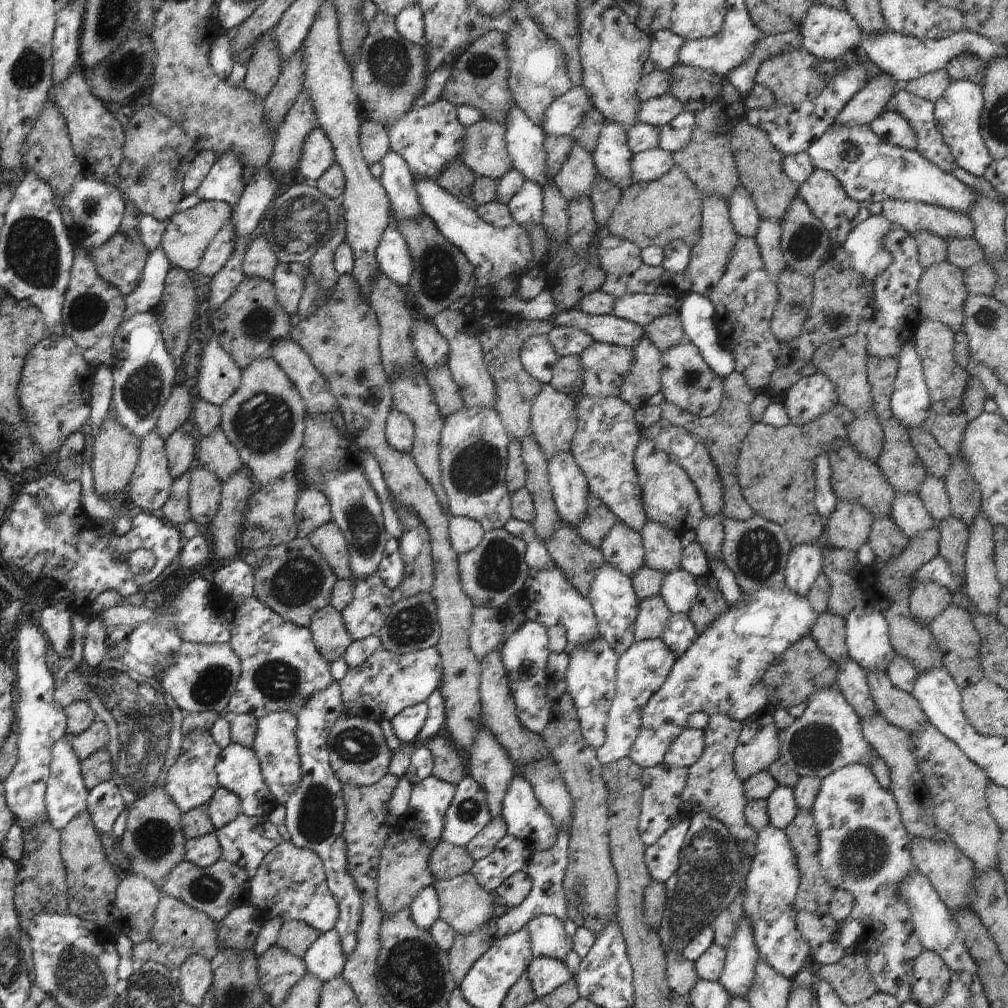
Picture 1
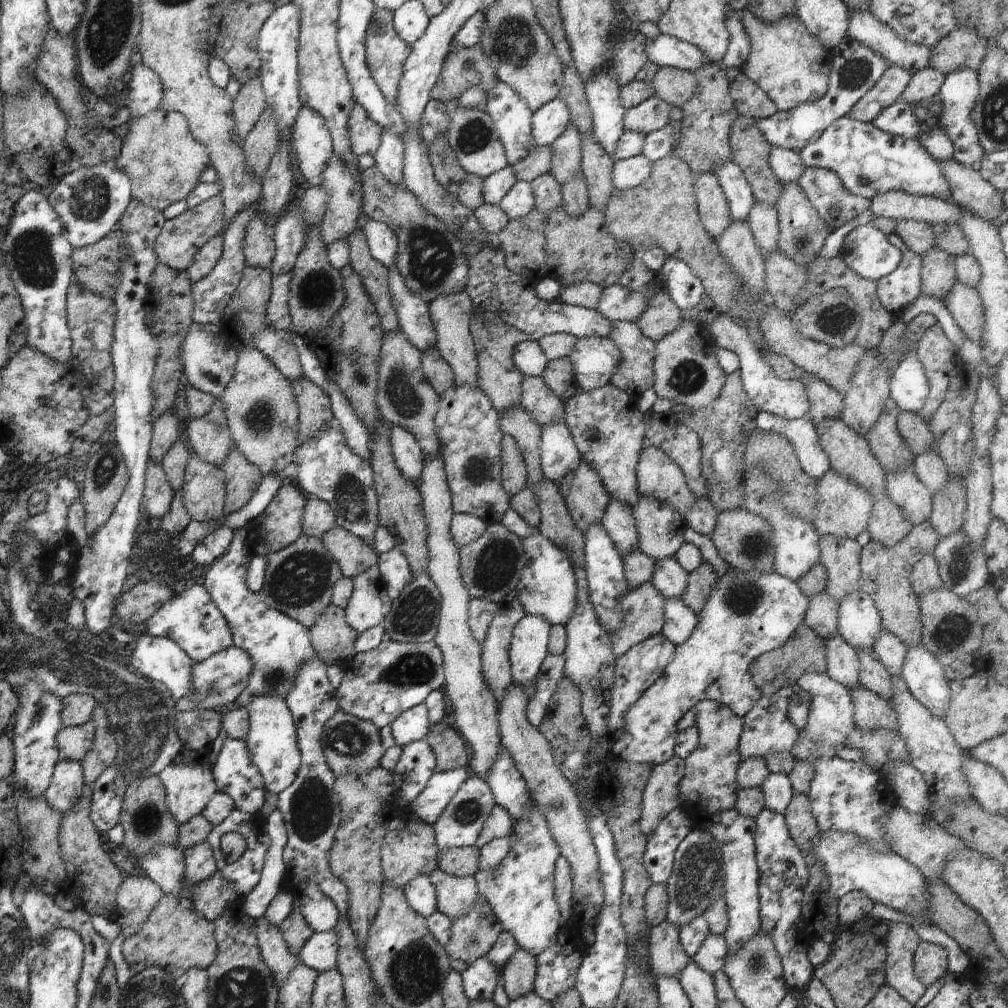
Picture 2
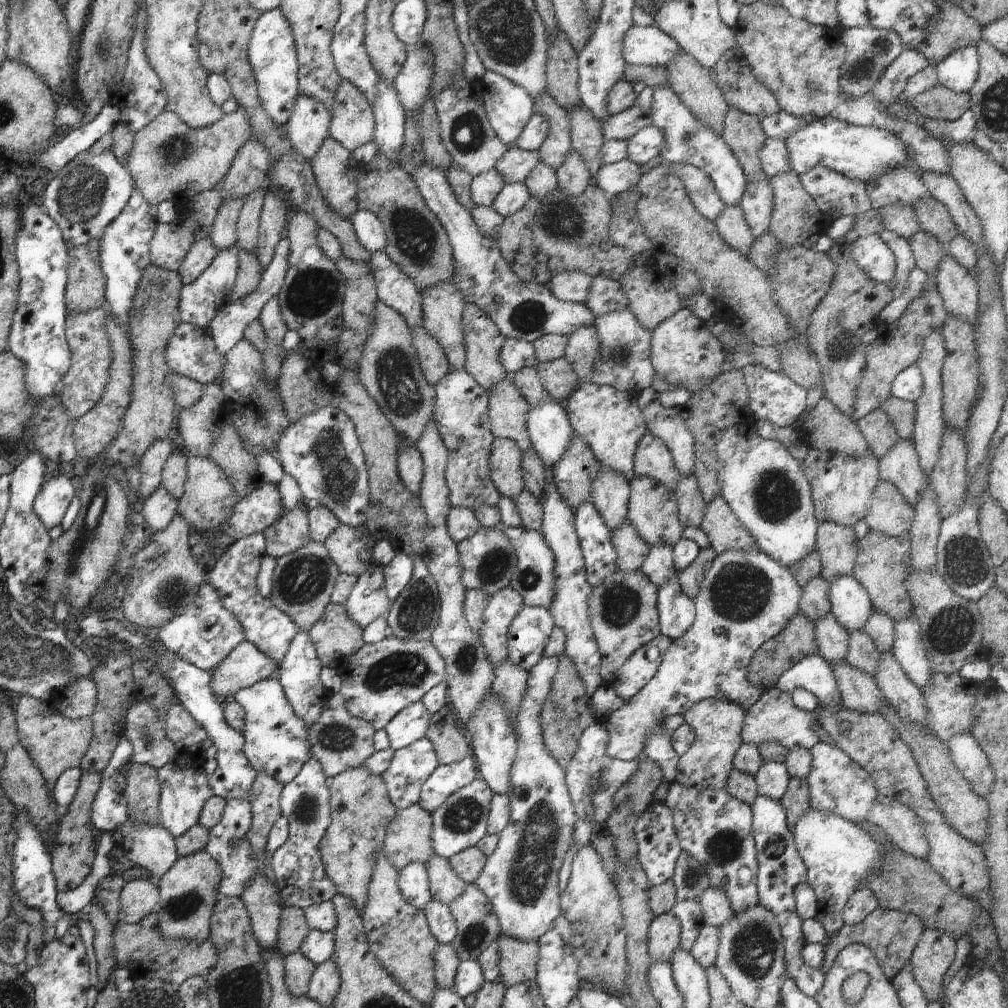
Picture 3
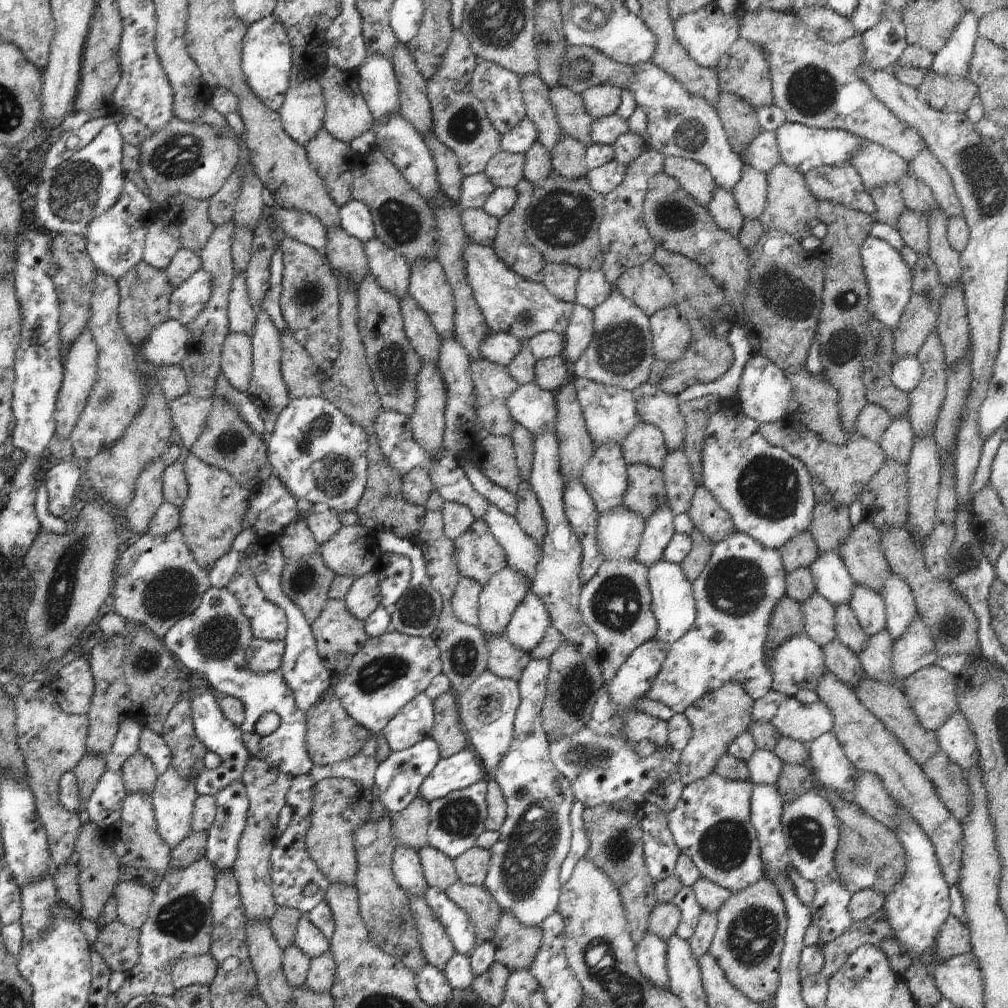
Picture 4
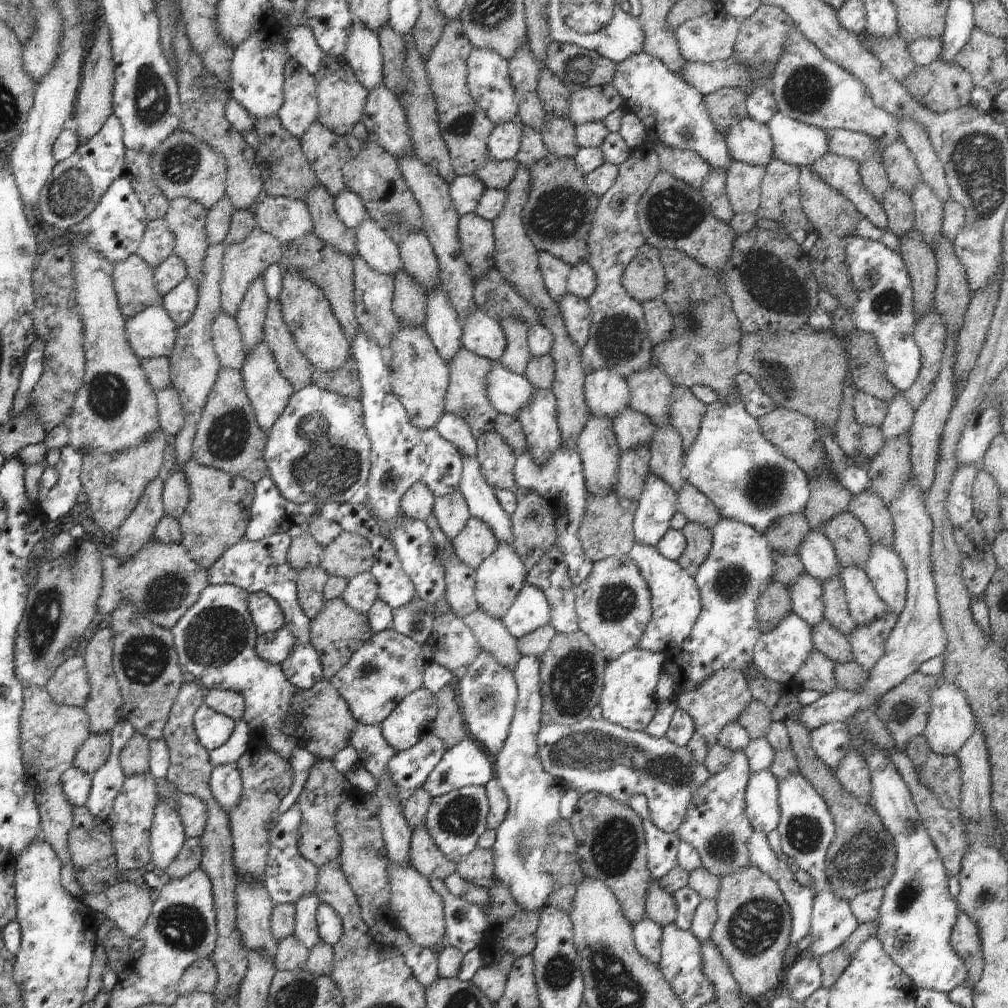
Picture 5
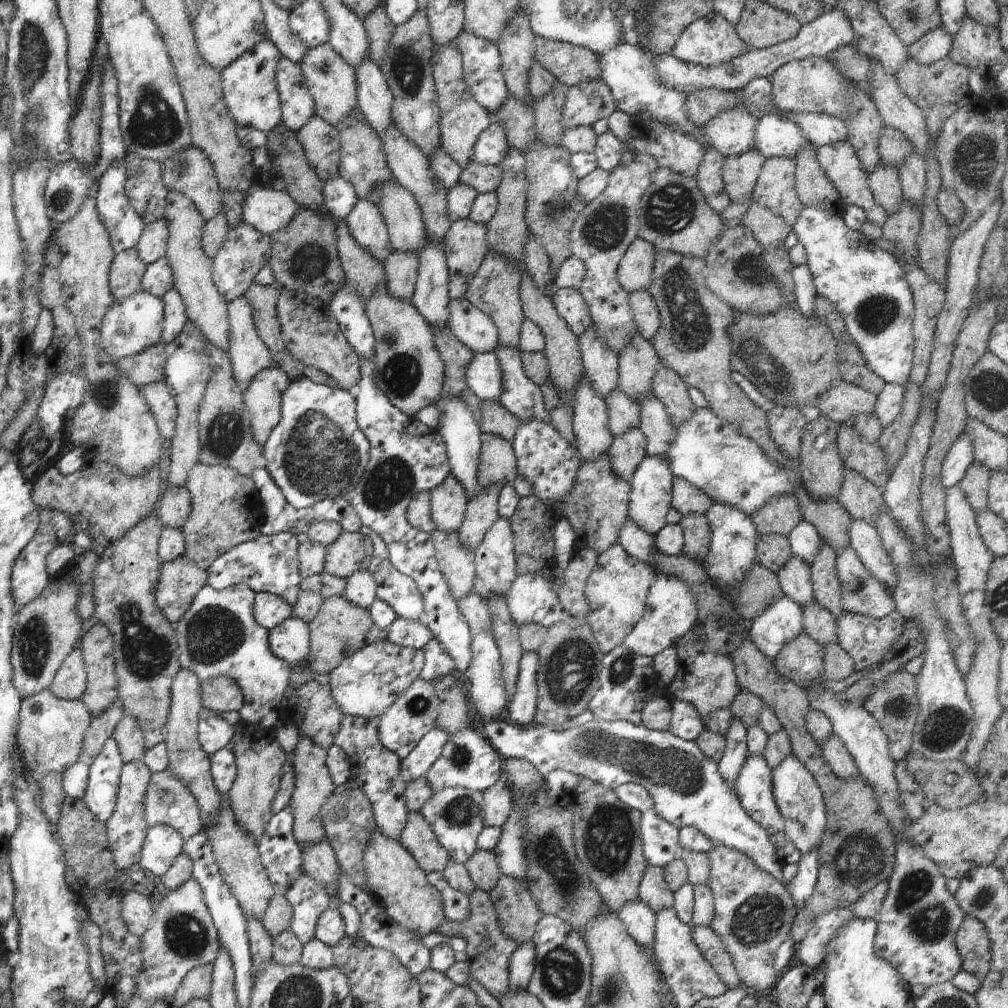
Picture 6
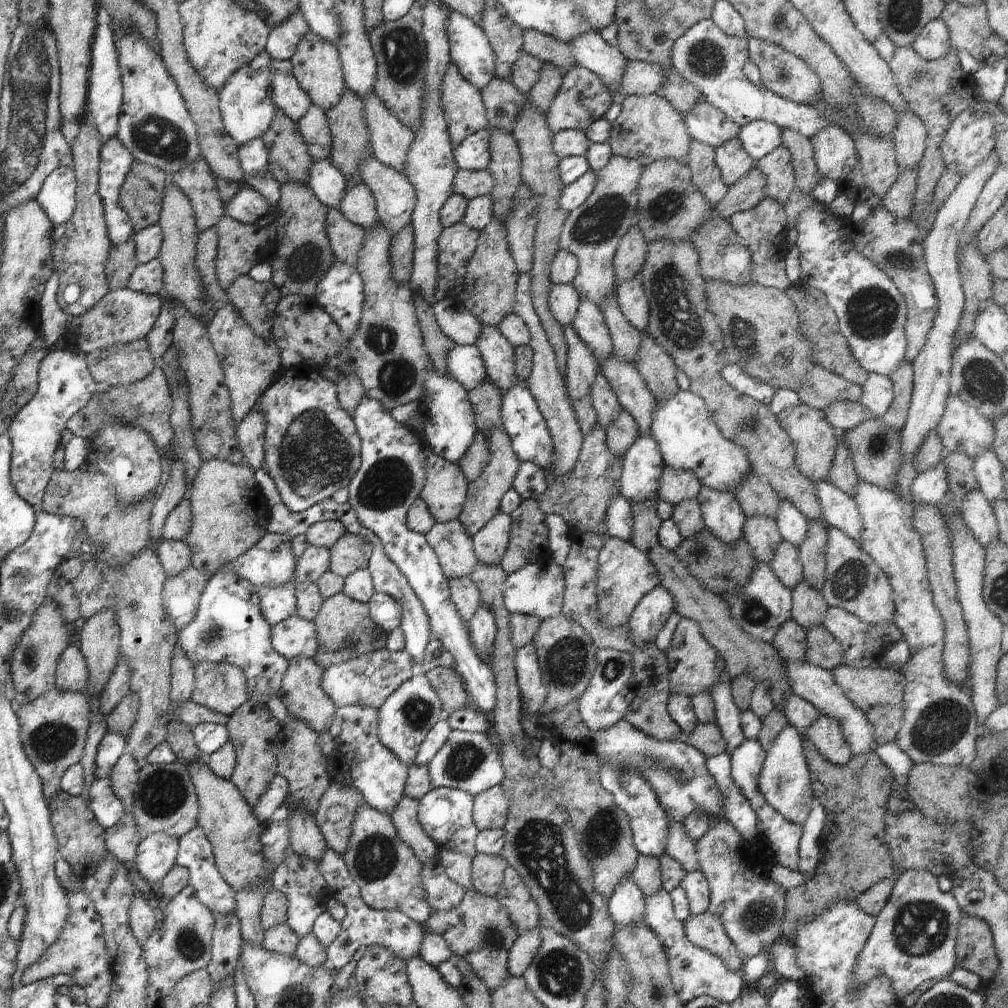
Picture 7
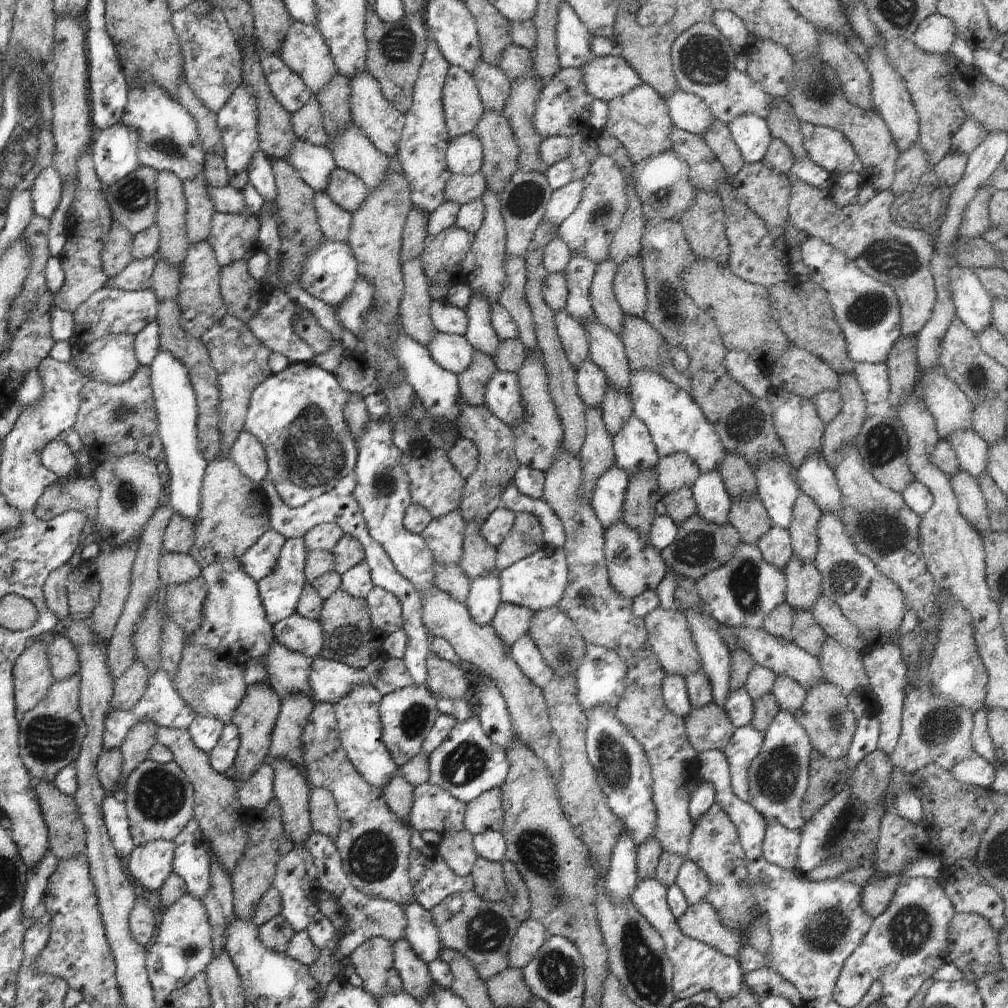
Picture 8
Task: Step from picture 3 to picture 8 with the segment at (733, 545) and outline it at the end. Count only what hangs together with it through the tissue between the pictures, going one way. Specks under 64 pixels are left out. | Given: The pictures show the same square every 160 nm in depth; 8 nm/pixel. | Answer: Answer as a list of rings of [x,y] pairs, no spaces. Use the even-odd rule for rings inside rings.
[[[686,453],[659,457],[655,466],[660,492],[663,495],[690,487],[701,474],[697,464]]]

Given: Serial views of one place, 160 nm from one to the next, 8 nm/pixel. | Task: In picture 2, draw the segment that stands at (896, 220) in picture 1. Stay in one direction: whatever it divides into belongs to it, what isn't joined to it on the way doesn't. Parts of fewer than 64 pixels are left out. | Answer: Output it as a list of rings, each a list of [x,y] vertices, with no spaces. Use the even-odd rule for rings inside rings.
[[[890,191],[876,195],[871,200],[870,210],[876,217],[894,218],[898,221],[918,221],[939,225],[960,225],[962,211],[959,205],[934,197],[918,197],[904,191]]]

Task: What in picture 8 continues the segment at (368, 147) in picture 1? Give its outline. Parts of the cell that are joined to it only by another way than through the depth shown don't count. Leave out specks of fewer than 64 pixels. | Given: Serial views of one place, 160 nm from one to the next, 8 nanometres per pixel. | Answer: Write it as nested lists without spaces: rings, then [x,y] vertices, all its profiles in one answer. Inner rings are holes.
[[[300,21],[288,29],[277,54],[316,96],[337,72],[330,49],[319,31]]]

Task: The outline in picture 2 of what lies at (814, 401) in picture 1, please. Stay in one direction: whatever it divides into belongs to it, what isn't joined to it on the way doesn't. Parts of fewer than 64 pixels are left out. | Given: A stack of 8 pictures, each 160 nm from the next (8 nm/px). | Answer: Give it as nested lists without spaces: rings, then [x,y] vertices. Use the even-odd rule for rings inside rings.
[[[719,314],[706,328],[705,333],[715,346],[731,350],[738,356],[744,390],[759,411],[771,412],[786,420],[801,419],[808,414],[810,403],[805,384],[800,379],[778,378],[772,366],[762,358],[761,352],[756,348],[745,328],[726,314]]]

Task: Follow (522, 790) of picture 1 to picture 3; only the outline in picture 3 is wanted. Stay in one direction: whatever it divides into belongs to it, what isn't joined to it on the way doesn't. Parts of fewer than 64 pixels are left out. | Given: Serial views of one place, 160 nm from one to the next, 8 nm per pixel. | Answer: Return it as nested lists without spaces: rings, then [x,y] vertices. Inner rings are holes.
[[[493,690],[485,696],[481,706],[474,711],[472,718],[469,718],[469,723],[464,728],[468,730],[472,755],[478,764],[482,778],[494,794],[508,796],[511,789],[509,770],[516,758],[517,736],[514,734],[514,728],[509,725],[505,706]]]

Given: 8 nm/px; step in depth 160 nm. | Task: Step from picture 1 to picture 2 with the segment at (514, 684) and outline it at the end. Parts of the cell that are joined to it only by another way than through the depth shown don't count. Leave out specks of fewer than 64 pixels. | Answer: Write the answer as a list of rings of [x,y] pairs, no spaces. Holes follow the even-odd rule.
[[[528,615],[513,630],[509,644],[509,661],[513,684],[528,689],[526,696],[532,698],[536,677],[541,671],[541,664],[549,654],[549,630],[552,625],[538,615]]]

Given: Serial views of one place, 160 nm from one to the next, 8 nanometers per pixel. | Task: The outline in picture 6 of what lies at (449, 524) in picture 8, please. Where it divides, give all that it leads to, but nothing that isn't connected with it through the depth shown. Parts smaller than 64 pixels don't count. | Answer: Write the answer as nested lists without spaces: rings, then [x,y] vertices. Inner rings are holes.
[[[435,528],[430,535],[439,569],[458,602],[473,591],[475,554],[461,545],[458,533],[442,532]]]

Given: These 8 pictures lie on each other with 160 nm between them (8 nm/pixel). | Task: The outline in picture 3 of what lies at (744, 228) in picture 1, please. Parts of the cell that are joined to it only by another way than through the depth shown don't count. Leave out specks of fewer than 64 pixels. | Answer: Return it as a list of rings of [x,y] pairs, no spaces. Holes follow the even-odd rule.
[[[668,86],[653,89],[652,126],[662,131],[664,144],[660,156],[669,163],[684,163],[703,170],[715,184],[726,207],[738,207],[746,190],[747,178],[730,146],[710,126],[698,120]]]

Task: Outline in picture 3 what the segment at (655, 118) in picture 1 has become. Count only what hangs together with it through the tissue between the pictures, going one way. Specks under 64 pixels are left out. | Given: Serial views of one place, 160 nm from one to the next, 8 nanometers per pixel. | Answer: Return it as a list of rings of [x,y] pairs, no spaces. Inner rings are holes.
[[[635,104],[629,109],[610,115],[608,120],[602,124],[601,129],[605,140],[628,140],[644,127],[650,125],[652,125],[651,110],[640,108]]]

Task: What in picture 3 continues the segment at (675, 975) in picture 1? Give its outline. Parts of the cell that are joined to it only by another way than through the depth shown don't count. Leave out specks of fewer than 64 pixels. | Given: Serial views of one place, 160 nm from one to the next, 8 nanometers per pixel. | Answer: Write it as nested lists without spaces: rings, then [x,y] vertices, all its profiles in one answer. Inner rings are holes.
[[[672,912],[655,916],[648,929],[648,952],[652,960],[670,963],[673,952],[679,948],[681,926]]]

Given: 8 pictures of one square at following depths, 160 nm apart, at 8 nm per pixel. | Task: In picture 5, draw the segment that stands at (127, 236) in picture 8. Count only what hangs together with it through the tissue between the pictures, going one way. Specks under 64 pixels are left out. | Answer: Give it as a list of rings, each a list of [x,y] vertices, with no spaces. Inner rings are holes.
[[[137,254],[113,265],[114,290],[125,319],[132,318],[149,306],[163,304],[163,294],[158,292],[154,282],[154,269]]]

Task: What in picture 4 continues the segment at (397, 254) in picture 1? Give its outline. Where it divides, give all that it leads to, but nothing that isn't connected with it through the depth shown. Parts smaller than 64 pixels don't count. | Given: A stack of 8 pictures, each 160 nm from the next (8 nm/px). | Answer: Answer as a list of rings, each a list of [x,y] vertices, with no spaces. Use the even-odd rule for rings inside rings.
[[[348,201],[339,207],[341,227],[354,238],[365,243],[375,236],[373,218],[369,209],[363,202]]]

